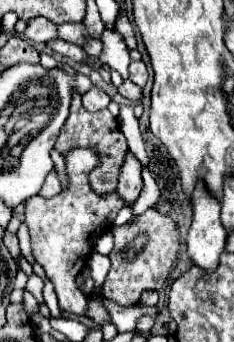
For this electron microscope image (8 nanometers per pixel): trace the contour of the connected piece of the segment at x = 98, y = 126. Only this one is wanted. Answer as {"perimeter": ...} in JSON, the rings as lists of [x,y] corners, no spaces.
{"perimeter":[[[80,95],[74,97],[72,101],[72,113],[64,125],[64,129],[60,131],[60,137],[56,141],[56,151],[60,155],[66,155],[68,151],[76,149],[76,147],[90,147],[98,153],[100,161],[98,165],[90,171],[88,175],[88,181],[90,181],[90,187],[92,191],[96,191],[96,195],[108,195],[112,193],[116,187],[118,187],[118,175],[120,175],[120,167],[124,163],[124,157],[126,157],[126,151],[128,151],[128,145],[126,145],[126,137],[122,135],[120,127],[118,127],[118,121],[116,117],[112,115],[110,117],[110,111],[108,109],[102,109],[102,111],[96,111],[96,113],[90,113],[82,107],[82,101],[80,101]]]}

